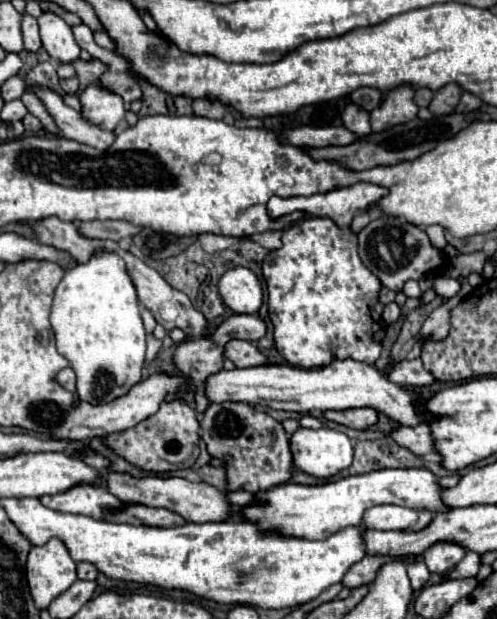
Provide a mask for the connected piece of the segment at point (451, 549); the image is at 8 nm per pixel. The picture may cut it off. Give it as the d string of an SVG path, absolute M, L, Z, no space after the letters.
M435 542L435 546L427 548L423 560L433 574L447 574L451 572L465 556L465 548L455 542Z

